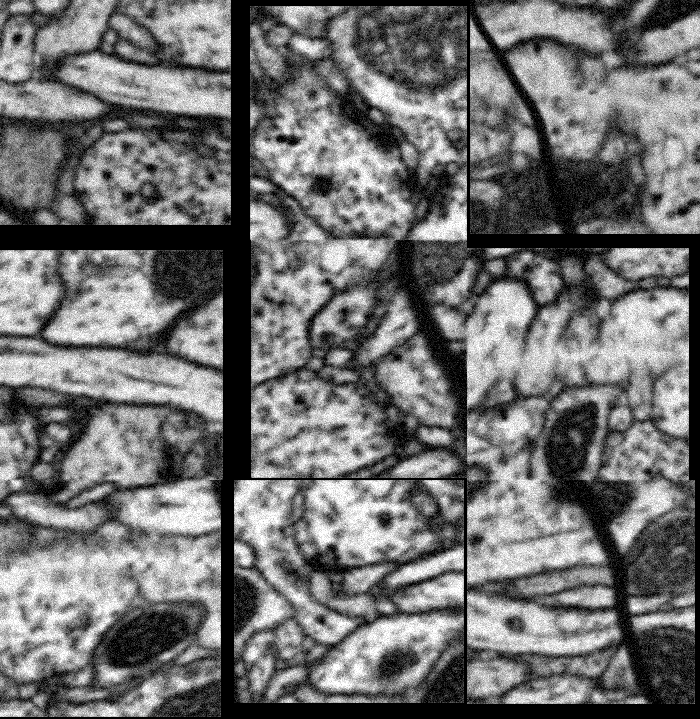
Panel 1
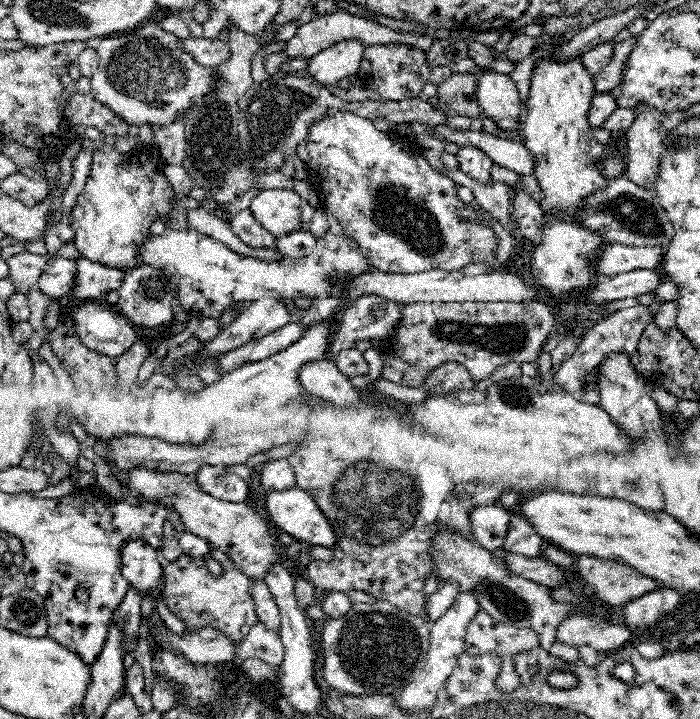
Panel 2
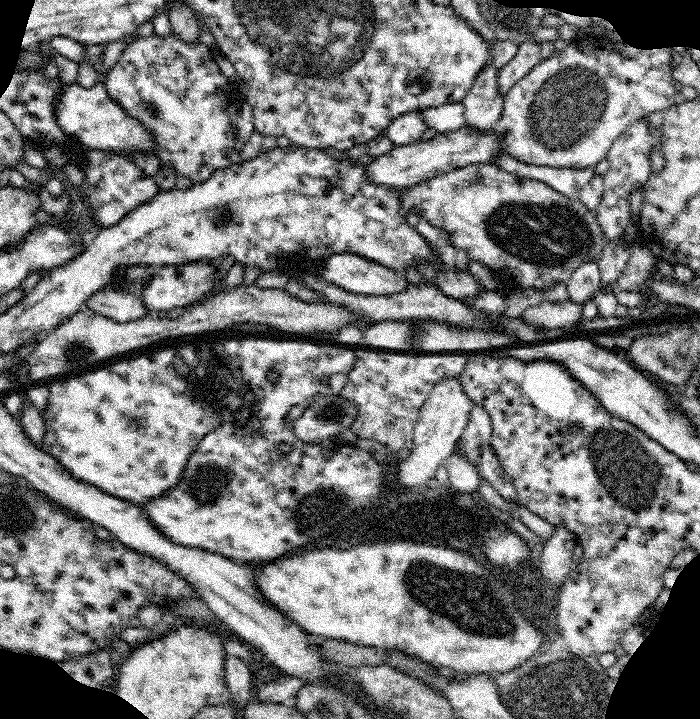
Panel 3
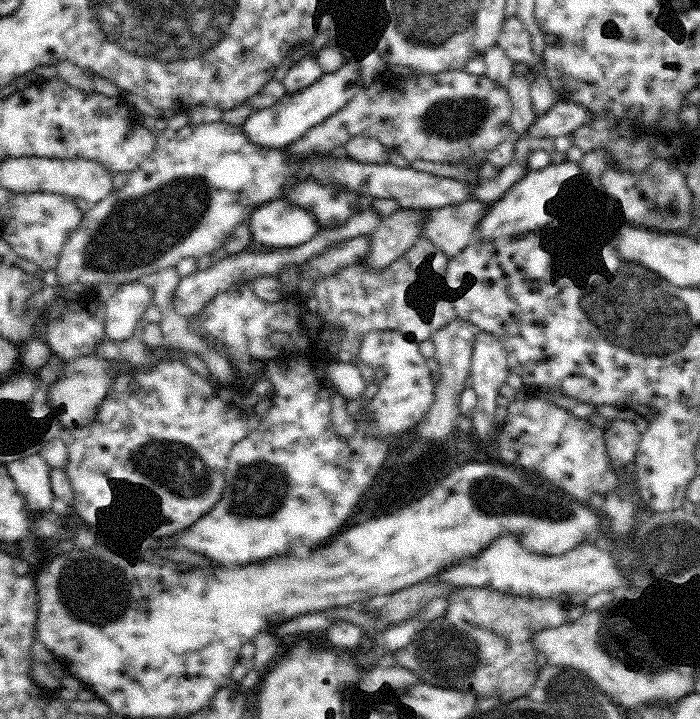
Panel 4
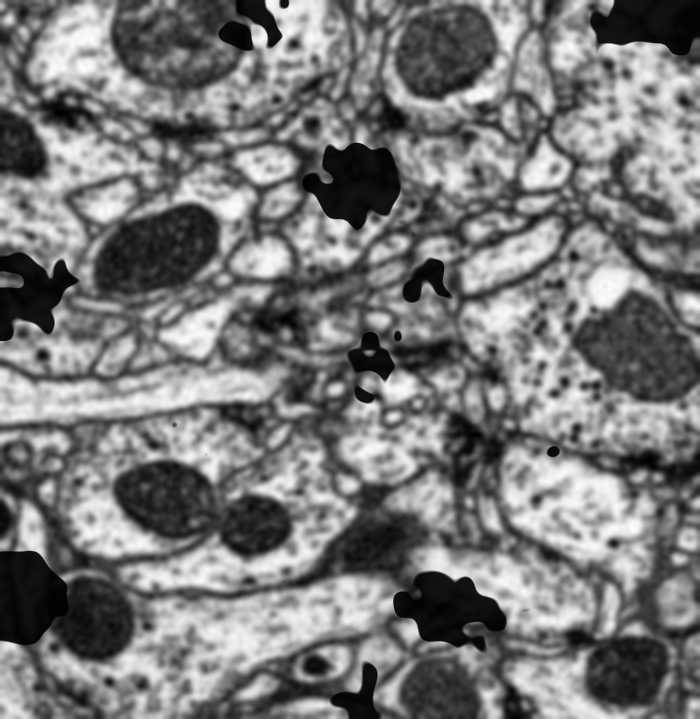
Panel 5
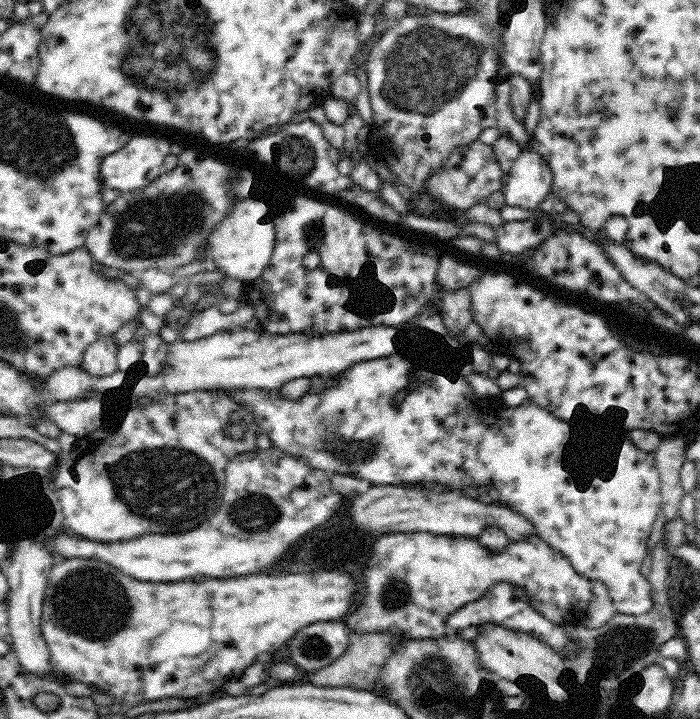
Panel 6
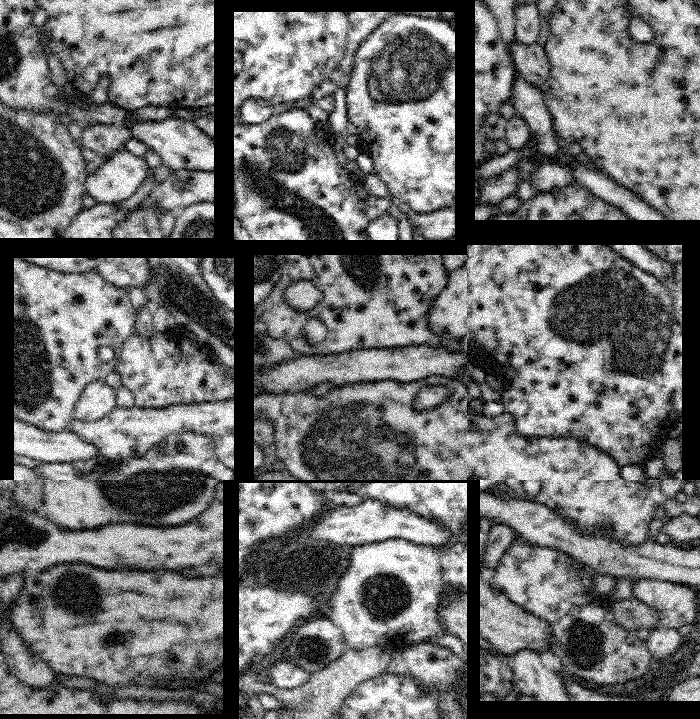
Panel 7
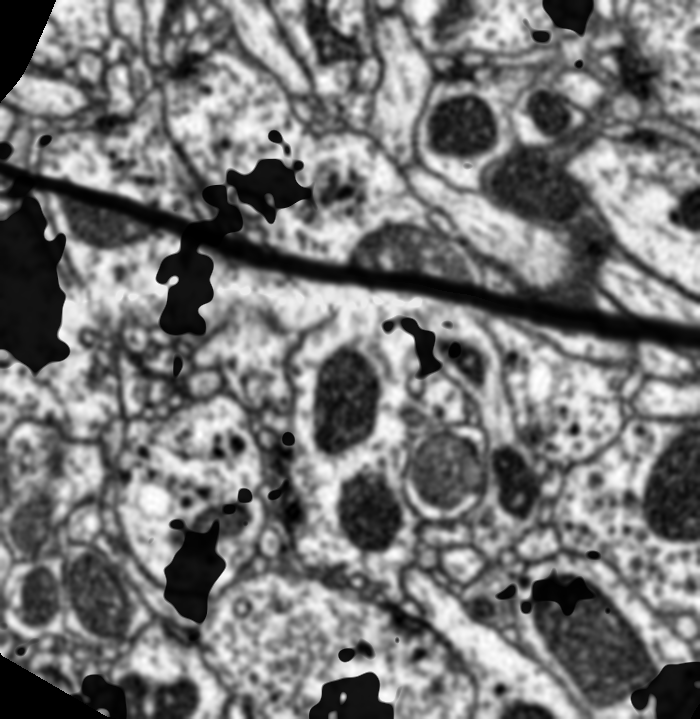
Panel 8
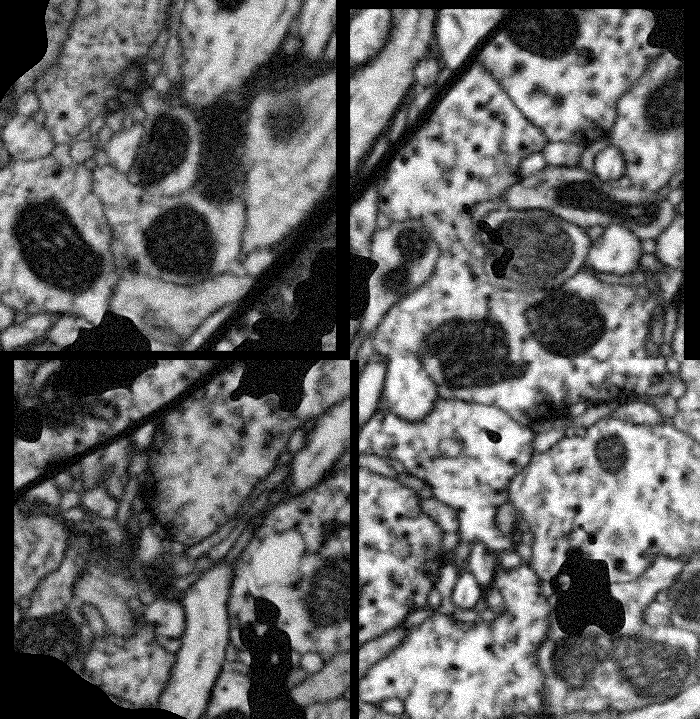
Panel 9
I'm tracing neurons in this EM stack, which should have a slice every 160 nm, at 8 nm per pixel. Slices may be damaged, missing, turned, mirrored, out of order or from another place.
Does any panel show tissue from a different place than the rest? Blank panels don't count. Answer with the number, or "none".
2

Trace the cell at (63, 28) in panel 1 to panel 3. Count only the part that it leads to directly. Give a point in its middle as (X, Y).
(77, 357)

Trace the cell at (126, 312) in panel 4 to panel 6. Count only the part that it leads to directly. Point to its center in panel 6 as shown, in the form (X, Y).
(100, 360)

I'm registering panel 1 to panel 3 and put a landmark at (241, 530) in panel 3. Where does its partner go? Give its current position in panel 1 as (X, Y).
(114, 310)

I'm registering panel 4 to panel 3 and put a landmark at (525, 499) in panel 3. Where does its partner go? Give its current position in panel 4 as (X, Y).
(562, 391)

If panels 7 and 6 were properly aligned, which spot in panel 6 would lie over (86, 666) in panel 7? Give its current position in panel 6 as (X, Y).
(99, 667)

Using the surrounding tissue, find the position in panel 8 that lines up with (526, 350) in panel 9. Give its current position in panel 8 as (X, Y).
(352, 468)

